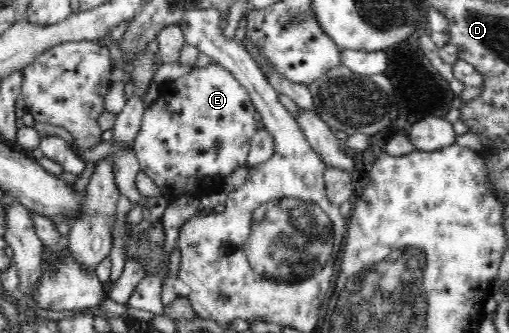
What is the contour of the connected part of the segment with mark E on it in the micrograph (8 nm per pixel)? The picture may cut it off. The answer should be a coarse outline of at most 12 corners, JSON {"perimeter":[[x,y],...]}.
{"perimeter":[[220,63],[159,87],[132,146],[168,204],[246,165],[248,91]]}

